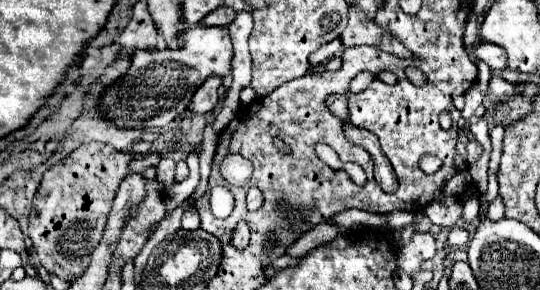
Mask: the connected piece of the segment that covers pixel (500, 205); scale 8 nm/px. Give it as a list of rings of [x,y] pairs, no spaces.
[[[498,195],[488,207],[488,216],[491,220],[500,220],[504,217],[505,207],[502,198]]]

